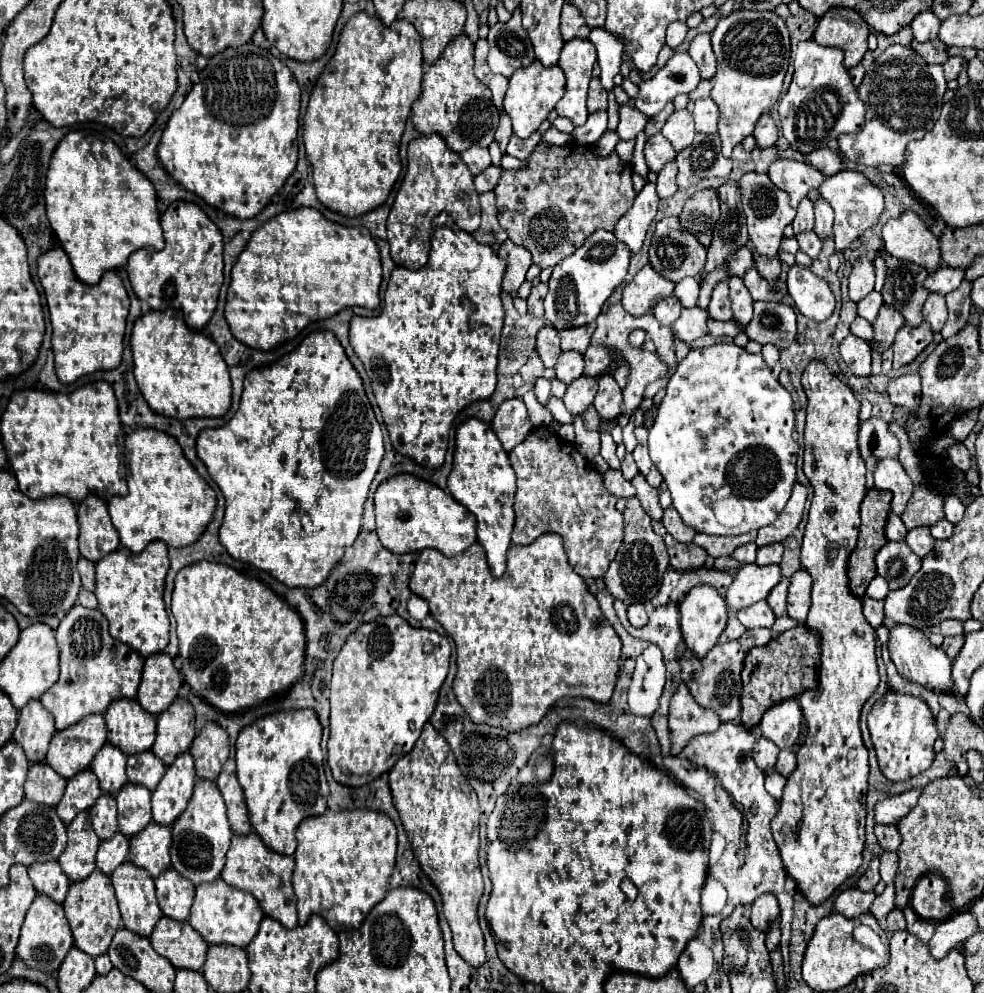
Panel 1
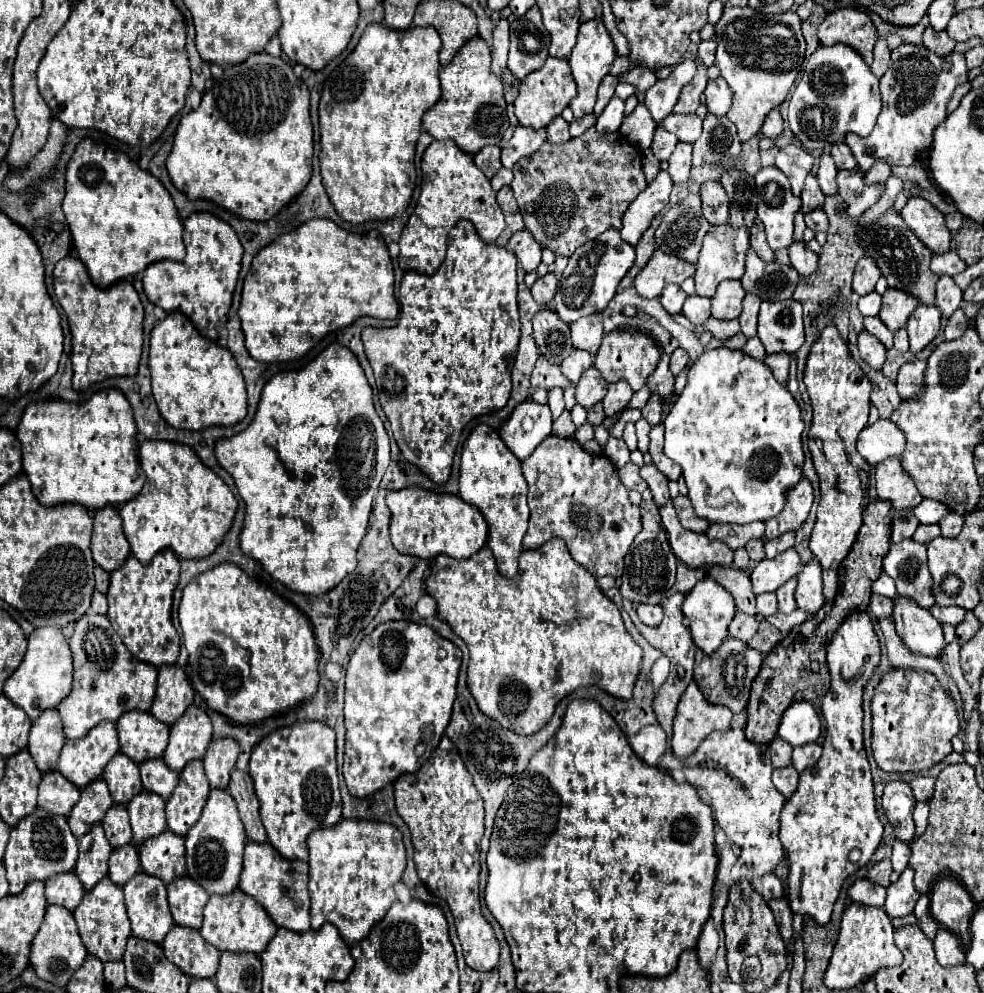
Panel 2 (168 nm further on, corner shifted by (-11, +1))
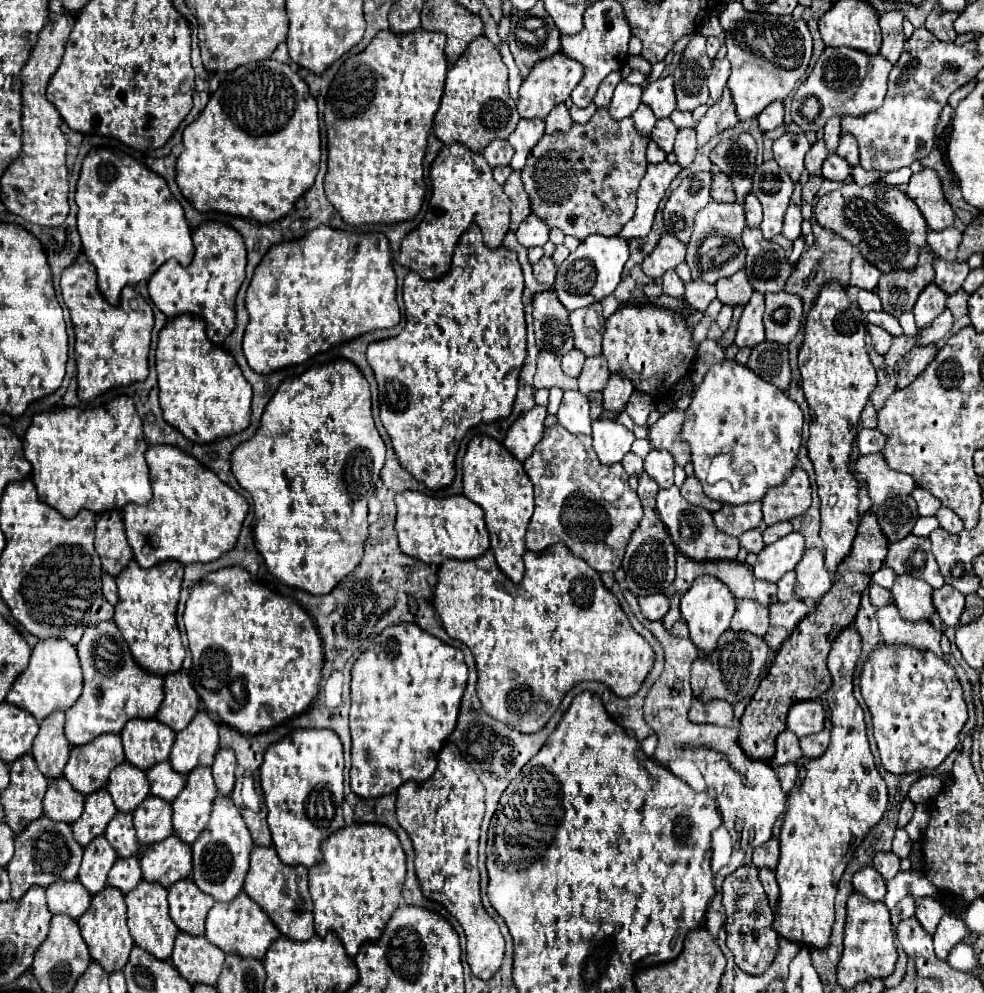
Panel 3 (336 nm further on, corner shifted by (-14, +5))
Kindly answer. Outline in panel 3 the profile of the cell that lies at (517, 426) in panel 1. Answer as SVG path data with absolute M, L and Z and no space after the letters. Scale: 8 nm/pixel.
M536 405L528 413L520 415L508 429L504 447L512 451L516 459L522 463L532 455L536 443L542 439L544 433L544 419L546 419L546 407Z

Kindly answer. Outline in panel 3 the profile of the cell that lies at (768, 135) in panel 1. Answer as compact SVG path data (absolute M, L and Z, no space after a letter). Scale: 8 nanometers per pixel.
M780 101L768 105L760 115L758 115L758 127L762 133L776 129L778 125L784 123L784 107Z

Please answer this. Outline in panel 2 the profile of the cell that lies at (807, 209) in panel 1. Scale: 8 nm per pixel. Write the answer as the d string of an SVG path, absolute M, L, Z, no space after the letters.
M811 173L807 177L807 181L805 181L801 201L803 201L803 209L801 209L803 215L807 215L807 211L811 211L811 207L823 207L823 203L825 203L825 195L819 189L819 183Z

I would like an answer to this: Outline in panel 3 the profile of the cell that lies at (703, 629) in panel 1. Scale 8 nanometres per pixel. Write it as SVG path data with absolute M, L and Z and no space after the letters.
M702 575L698 577L690 591L686 591L680 599L680 613L684 617L684 621L688 623L690 629L690 639L694 641L694 645L702 651L702 653L710 653L716 647L718 635L722 635L728 627L730 627L730 619L732 613L736 609L736 599L730 593L730 589L716 577L710 575Z

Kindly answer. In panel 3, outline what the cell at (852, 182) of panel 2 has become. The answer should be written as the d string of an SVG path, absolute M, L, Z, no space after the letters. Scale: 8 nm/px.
M830 153L826 157L826 161L822 163L822 175L826 179L830 179L830 181L844 181L844 179L848 179L850 171L852 171L852 167L846 163L846 159L842 159L836 153Z

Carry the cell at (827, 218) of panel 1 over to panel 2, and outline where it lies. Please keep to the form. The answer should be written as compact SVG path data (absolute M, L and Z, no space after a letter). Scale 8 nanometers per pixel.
M823 155L819 161L819 171L817 171L817 179L819 179L819 187L825 195L837 195L837 187L835 187L835 175L837 175L837 167L831 159L831 155Z

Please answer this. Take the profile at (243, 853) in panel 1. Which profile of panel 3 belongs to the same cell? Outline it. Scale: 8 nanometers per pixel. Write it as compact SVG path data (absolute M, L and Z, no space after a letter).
M254 847L244 891L274 921L274 925L280 929L284 937L292 941L306 941L314 935L312 899L308 893L308 869L306 867L284 865L274 847Z

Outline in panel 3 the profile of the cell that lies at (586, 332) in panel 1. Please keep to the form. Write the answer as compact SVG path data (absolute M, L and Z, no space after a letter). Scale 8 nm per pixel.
M594 303L586 309L578 309L570 313L570 327L574 333L574 347L582 351L586 357L594 357L602 351L602 335L604 335L604 315L602 305Z

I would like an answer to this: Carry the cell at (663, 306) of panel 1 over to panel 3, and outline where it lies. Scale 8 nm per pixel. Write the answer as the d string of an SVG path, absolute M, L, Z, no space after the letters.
M666 271L664 277L662 277L662 291L670 297L676 297L676 299L682 299L684 295L684 283L682 279L676 275L676 271Z

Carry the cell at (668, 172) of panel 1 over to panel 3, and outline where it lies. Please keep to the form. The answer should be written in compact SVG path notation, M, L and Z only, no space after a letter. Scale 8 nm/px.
M684 127L676 135L674 143L674 155L678 157L678 163L682 167L688 167L694 161L696 155L696 131L690 127Z

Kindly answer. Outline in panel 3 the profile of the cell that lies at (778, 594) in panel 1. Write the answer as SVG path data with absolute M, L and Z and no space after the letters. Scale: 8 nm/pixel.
M790 571L778 581L778 599L788 601L794 595L794 585L796 585L796 575L794 571Z

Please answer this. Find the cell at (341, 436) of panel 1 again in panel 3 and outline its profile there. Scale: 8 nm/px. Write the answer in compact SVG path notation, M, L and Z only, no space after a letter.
M336 359L334 363L310 368L278 387L256 435L232 453L232 473L254 499L254 543L268 571L280 583L306 593L326 595L356 569L368 537L366 505L382 471L384 453L386 447L370 411L368 381L350 361Z

